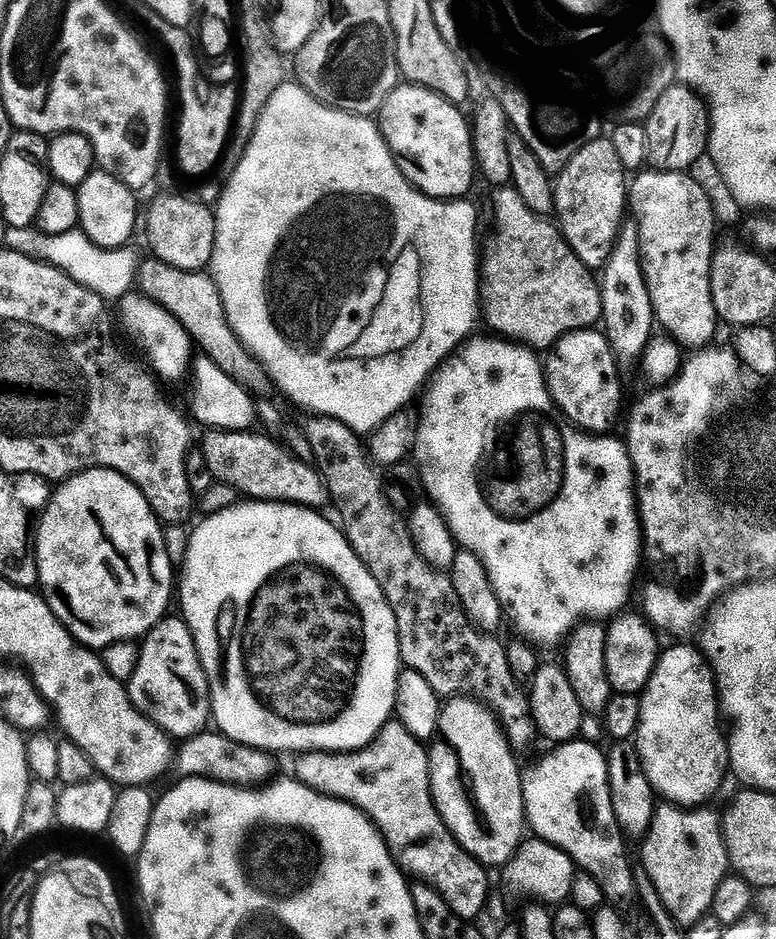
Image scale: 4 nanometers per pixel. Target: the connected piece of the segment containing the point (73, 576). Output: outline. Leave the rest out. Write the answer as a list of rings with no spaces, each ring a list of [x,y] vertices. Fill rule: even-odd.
[[[91,468],[89,472],[80,472],[77,476],[72,476],[70,479],[63,481],[57,488],[60,489],[57,492],[55,489],[51,493],[48,507],[44,509],[39,517],[38,527],[34,532],[36,561],[38,562],[38,574],[40,575],[39,587],[42,589],[45,602],[50,606],[52,613],[64,623],[64,629],[73,636],[77,644],[83,647],[103,650],[112,644],[124,641],[139,641],[147,636],[161,620],[165,619],[167,612],[164,611],[167,610],[168,603],[171,600],[173,603],[174,600],[174,576],[172,580],[174,565],[170,562],[170,554],[166,554],[164,528],[161,521],[156,519],[156,514],[146,502],[142,490],[138,490],[138,486],[134,486],[134,482],[130,482],[125,476],[114,470]]]

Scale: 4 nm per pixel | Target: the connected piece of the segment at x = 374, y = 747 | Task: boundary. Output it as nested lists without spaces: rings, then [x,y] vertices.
[[[389,720],[368,746],[359,748],[357,752],[305,752],[297,755],[295,760],[295,779],[324,796],[345,800],[364,813],[380,831],[380,837],[388,843],[388,849],[401,869],[411,877],[429,884],[452,907],[456,916],[465,922],[472,922],[479,912],[485,911],[490,899],[489,869],[474,859],[444,825],[430,791],[429,749],[421,740],[414,738],[414,734],[410,734],[410,730],[406,730],[406,726],[402,726],[399,720]]]

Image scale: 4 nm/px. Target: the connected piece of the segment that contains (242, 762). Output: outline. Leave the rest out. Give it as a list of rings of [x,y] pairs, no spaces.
[[[205,730],[199,736],[187,737],[181,744],[184,745],[181,748],[179,745],[174,756],[174,764],[176,760],[176,768],[181,772],[179,775],[184,778],[216,780],[220,784],[237,786],[260,786],[277,775],[276,764],[272,761],[275,759],[269,753],[261,748],[240,744],[216,730]]]

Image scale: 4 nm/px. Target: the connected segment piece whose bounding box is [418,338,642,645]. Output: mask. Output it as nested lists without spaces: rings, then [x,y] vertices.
[[[492,338],[496,340],[476,339],[469,339],[467,343],[457,348],[455,353],[449,356],[436,369],[430,383],[427,385],[426,391],[423,393],[426,402],[424,409],[420,408],[418,412],[418,453],[420,452],[420,464],[424,467],[424,488],[432,495],[430,497],[431,503],[444,516],[449,530],[455,537],[456,544],[461,549],[475,553],[481,559],[500,603],[505,609],[512,610],[512,616],[518,623],[524,624],[524,632],[529,636],[527,639],[533,645],[556,644],[558,642],[560,644],[569,633],[570,625],[568,626],[568,623],[571,620],[575,619],[574,621],[577,621],[579,618],[604,618],[600,616],[608,616],[607,618],[615,617],[623,609],[620,607],[628,600],[628,594],[632,590],[632,578],[636,574],[636,567],[639,566],[640,560],[642,564],[642,533],[640,531],[640,513],[636,502],[636,477],[632,474],[632,463],[628,457],[628,449],[623,439],[615,440],[615,435],[612,434],[589,434],[583,430],[577,430],[571,423],[566,422],[566,430],[570,431],[566,432],[566,442],[562,442],[562,450],[564,450],[562,484],[560,484],[560,490],[558,490],[556,498],[544,510],[536,510],[534,514],[510,514],[510,516],[532,516],[532,518],[526,518],[526,520],[518,520],[518,518],[504,520],[504,518],[498,518],[496,514],[492,514],[484,506],[484,502],[480,498],[480,492],[478,492],[478,486],[474,484],[472,470],[474,470],[476,462],[478,462],[478,466],[484,462],[482,472],[490,470],[490,468],[486,468],[486,466],[490,466],[490,462],[494,462],[494,470],[496,470],[502,464],[502,458],[504,458],[504,440],[506,440],[510,428],[514,426],[514,420],[516,420],[518,412],[524,410],[524,408],[542,408],[542,406],[548,406],[552,400],[552,395],[548,393],[548,381],[545,369],[540,369],[540,360],[536,357],[539,355],[533,349],[525,348],[522,344],[509,342],[503,338]]]

